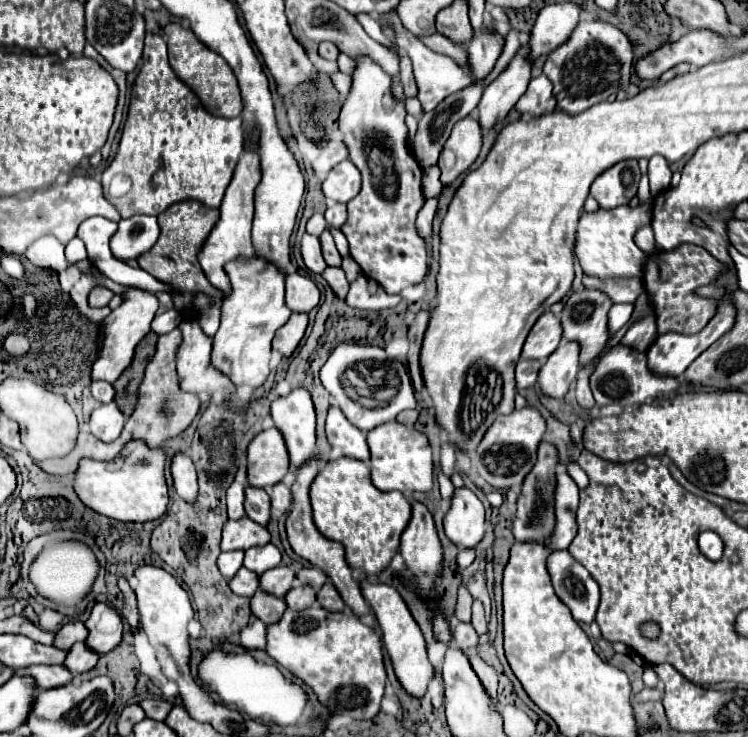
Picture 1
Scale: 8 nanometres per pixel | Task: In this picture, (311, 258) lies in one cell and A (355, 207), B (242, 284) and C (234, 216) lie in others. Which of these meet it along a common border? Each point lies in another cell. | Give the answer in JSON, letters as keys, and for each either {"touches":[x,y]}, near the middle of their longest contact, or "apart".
{"A":"apart","B":"apart","C":"apart"}

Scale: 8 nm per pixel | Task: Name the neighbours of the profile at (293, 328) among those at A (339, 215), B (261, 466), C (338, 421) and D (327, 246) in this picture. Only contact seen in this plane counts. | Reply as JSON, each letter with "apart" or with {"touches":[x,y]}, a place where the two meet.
{"A":"apart","B":"apart","C":"apart","D":"apart"}

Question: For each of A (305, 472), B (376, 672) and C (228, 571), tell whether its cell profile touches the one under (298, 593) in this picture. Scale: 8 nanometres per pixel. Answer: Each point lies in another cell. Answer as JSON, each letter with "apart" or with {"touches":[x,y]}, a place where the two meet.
{"A":"apart","B":{"touches":[301,609]},"C":"apart"}

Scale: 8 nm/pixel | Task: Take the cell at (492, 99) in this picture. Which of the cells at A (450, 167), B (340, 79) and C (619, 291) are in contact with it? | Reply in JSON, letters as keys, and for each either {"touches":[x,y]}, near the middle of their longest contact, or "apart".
{"A":{"touches":[478,121]},"B":"apart","C":"apart"}

